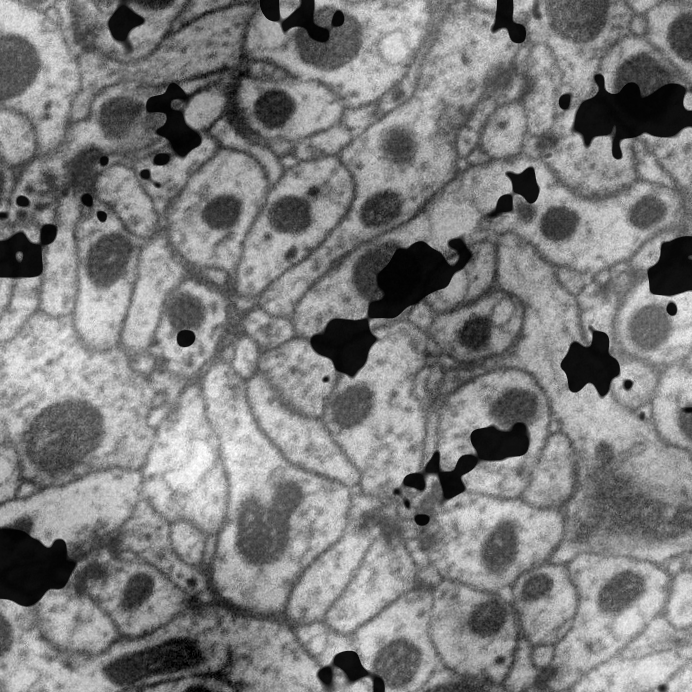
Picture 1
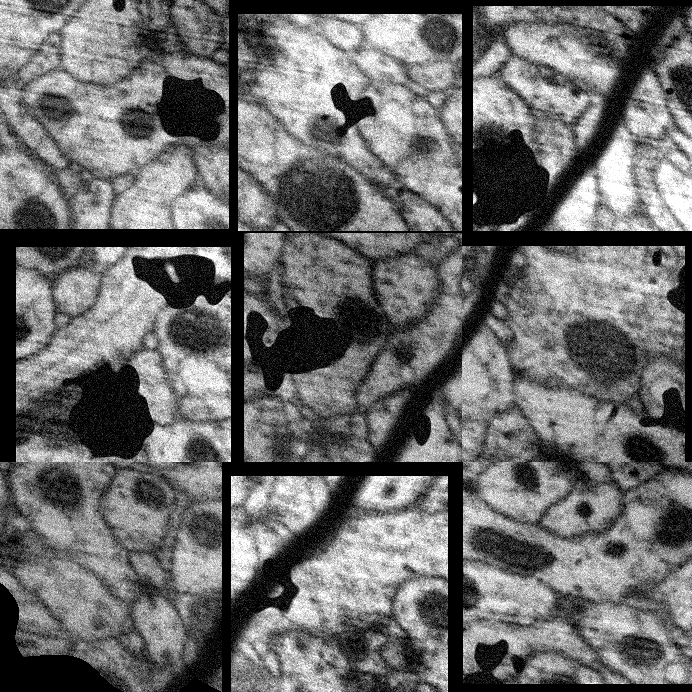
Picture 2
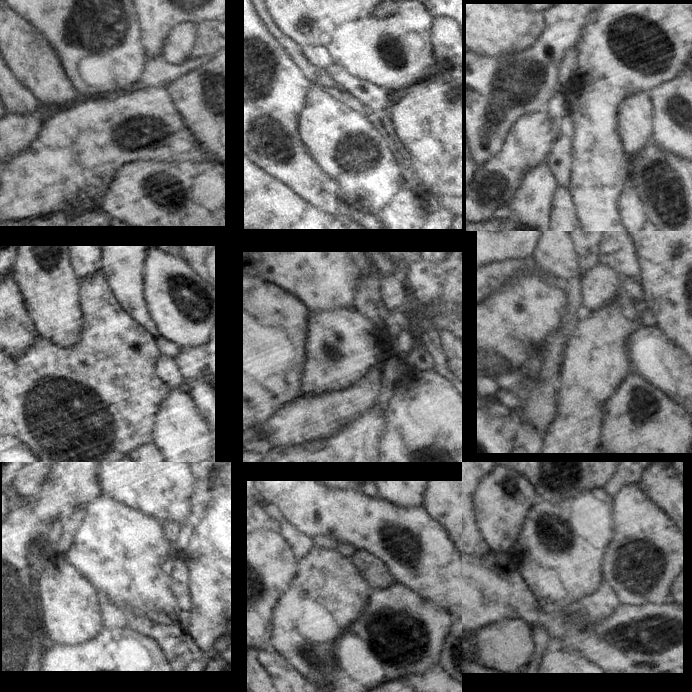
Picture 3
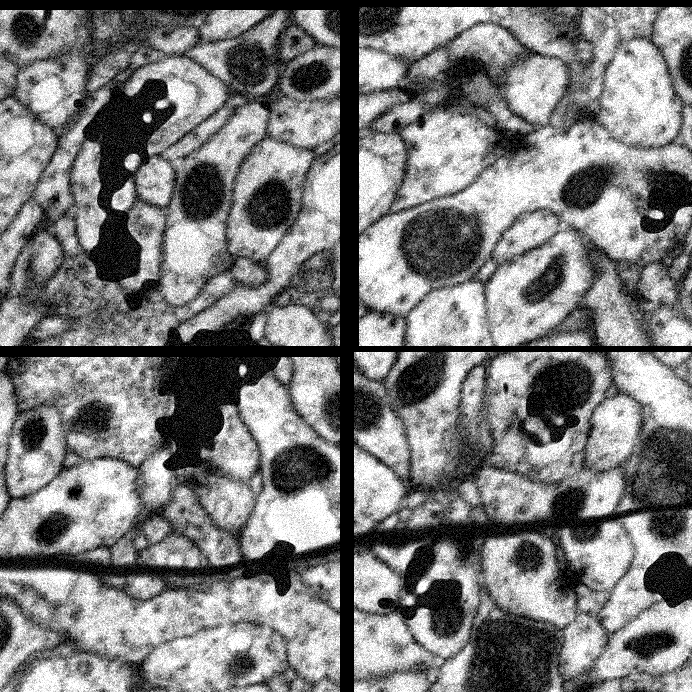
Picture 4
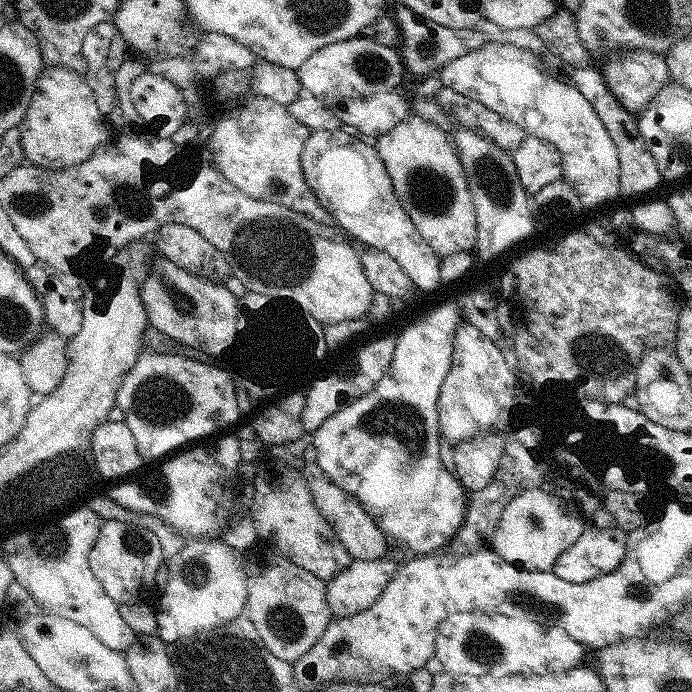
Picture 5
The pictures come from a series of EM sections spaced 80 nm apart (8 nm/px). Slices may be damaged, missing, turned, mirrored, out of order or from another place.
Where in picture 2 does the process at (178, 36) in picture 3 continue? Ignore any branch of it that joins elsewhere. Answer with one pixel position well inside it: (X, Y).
(462, 441)

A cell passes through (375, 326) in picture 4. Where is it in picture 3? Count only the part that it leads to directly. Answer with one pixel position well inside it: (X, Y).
(341, 347)

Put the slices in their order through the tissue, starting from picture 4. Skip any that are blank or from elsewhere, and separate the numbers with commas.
4, 5, 2, 1, 3

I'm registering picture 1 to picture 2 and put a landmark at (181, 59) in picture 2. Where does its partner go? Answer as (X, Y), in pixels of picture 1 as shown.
(516, 160)

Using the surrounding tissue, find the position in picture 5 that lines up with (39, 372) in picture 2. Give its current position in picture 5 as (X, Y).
(15, 461)

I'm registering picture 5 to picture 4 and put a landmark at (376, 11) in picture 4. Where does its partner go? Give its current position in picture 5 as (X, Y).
(315, 7)

